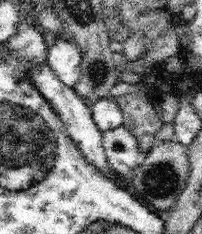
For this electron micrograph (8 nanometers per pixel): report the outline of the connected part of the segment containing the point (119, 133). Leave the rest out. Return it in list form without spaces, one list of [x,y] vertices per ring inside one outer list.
[[[124,125],[103,133],[103,146],[109,165],[121,176],[132,177],[132,171],[147,157],[146,152],[140,152],[137,138]]]

